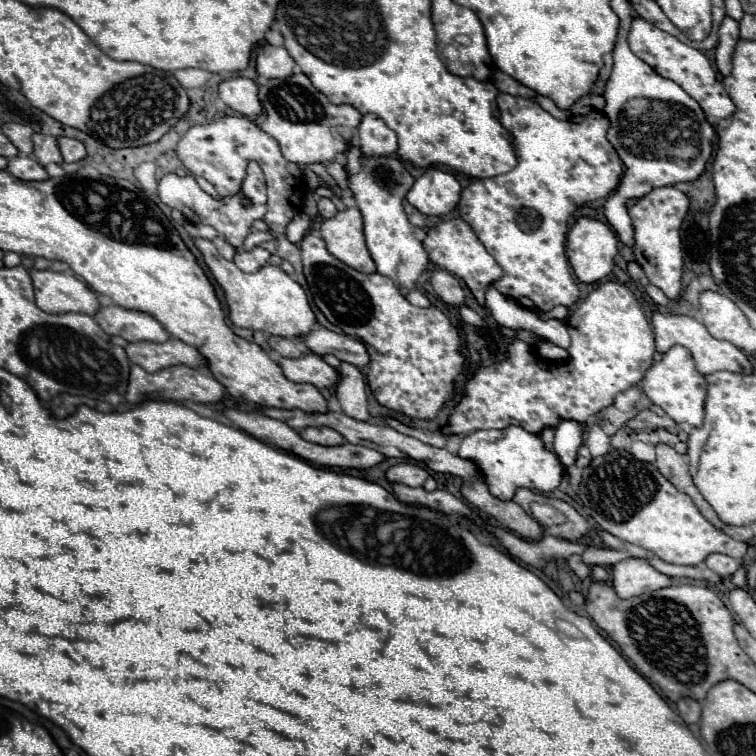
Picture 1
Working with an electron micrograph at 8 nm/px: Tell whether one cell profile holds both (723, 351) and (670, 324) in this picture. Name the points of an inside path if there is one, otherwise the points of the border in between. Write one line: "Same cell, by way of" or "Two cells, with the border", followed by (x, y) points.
Same cell, by way of (703, 342), (696, 334)

